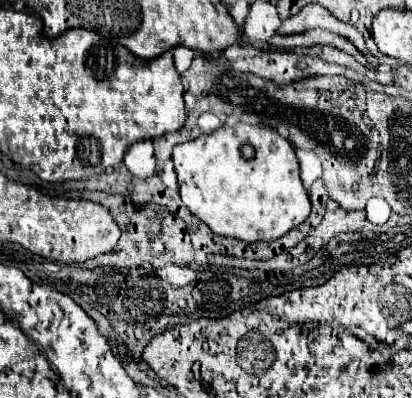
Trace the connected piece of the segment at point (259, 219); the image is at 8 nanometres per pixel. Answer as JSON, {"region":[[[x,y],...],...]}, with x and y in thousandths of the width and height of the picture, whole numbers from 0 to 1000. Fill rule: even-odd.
{"region":[[[575,307],[420,372],[444,513],[522,588],[590,608],[658,608],[726,568],[755,533],[706,362],[663,322]]]}

